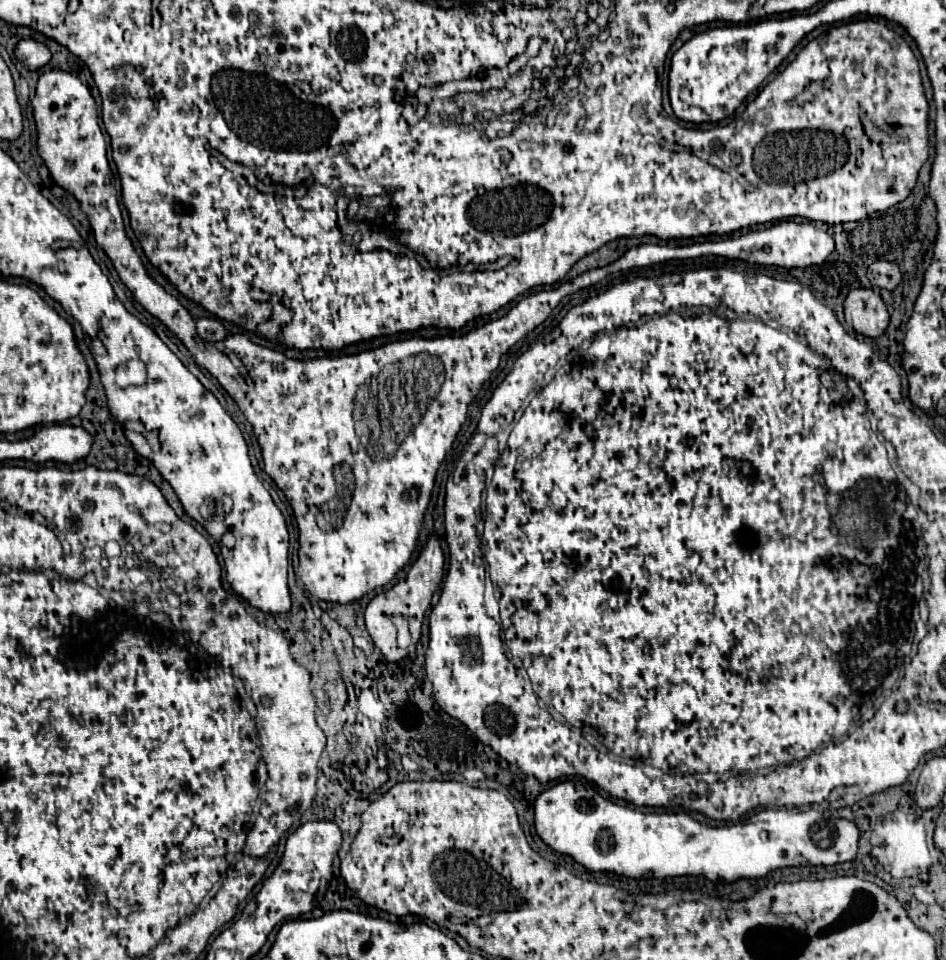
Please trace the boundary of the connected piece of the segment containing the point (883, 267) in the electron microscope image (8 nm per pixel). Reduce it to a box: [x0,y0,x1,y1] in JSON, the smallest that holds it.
[866,261,902,291]

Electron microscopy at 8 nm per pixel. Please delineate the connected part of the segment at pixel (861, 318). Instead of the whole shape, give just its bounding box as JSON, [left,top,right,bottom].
[844,289,890,337]

